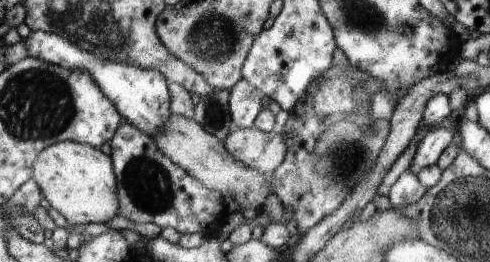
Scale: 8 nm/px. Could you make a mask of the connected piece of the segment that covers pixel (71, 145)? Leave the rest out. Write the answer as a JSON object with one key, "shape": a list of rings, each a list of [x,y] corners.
{"shape":[[[69,140],[50,145],[36,158],[32,179],[40,184],[49,205],[70,224],[107,223],[120,215],[115,164],[100,148]]]}

